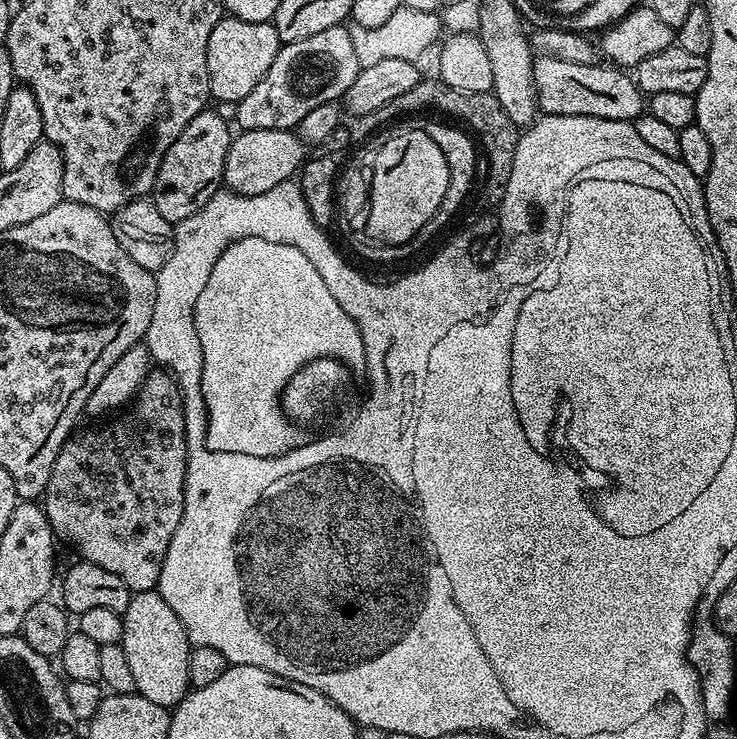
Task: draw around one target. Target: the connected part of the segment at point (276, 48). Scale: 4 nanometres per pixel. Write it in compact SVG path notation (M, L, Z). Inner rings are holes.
M225 15L210 30L210 42L206 46L206 66L210 74L211 99L222 102L239 102L262 82L270 62L281 50L281 42L276 33L275 23L246 22L237 16Z

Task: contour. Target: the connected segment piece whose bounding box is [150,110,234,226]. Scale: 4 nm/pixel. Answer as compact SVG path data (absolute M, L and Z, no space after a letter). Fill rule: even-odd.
M205 110L188 123L178 138L174 138L170 150L166 150L162 158L156 184L150 193L152 205L158 214L162 214L162 218L175 226L206 206L209 198L217 192L217 185L221 183L233 135L233 129L225 120L218 118L215 110Z

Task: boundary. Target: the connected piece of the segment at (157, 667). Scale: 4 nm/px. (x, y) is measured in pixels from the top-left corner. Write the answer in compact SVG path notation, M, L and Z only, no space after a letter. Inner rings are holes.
M153 590L135 593L122 615L124 618L124 639L122 643L126 650L126 659L130 662L130 671L134 673L136 692L150 698L150 702L158 702L158 706L169 710L175 708L190 691L188 682L190 645L182 622L178 622L178 614L174 614L174 610L170 610L166 598L162 598L159 591Z

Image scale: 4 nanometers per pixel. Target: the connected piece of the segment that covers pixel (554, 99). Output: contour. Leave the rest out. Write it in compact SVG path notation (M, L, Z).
M537 55L532 61L534 68L534 86L536 87L536 103L539 111L546 116L593 116L607 120L635 121L646 108L646 96L641 92L635 79L619 66L605 66L603 63L579 64L578 62L562 62L553 56Z

